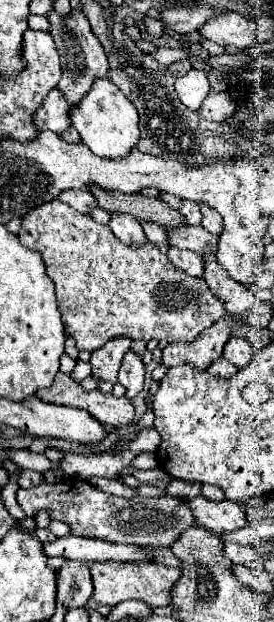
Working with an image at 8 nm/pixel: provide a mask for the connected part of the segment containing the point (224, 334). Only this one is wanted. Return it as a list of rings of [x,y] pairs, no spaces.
[[[224,316],[194,342],[168,344],[162,350],[160,364],[164,364],[166,368],[180,366],[180,364],[192,364],[194,370],[206,370],[214,360],[218,360],[222,356],[224,344],[228,342],[230,330],[234,324],[242,324],[242,320]]]

